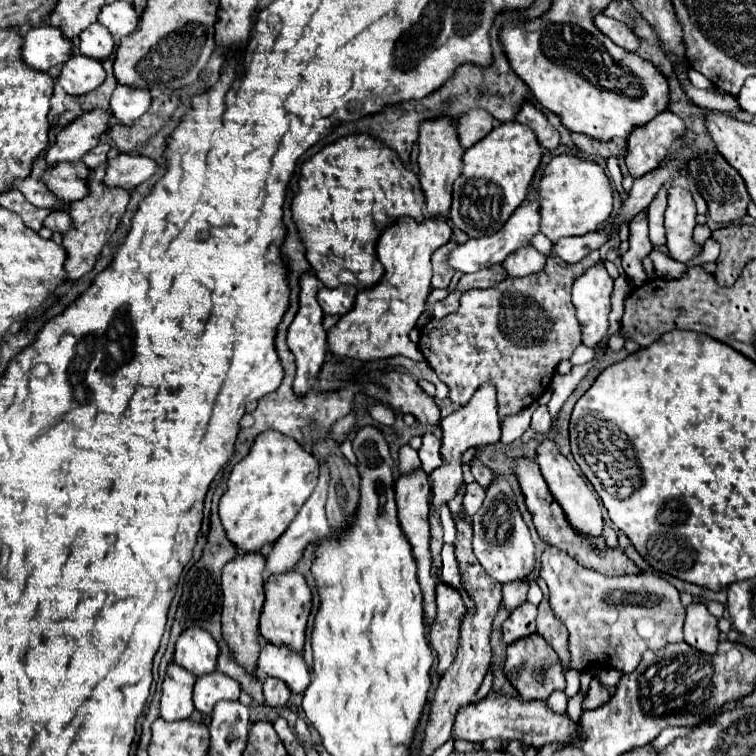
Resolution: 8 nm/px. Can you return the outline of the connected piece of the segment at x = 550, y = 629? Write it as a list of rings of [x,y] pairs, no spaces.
[[[538,580],[538,586],[544,592],[544,600],[538,604],[538,618],[536,618],[536,634],[542,636],[558,654],[560,664],[566,668],[570,662],[570,652],[568,652],[568,630],[560,620],[556,620],[554,612],[550,610],[548,604],[548,588],[542,580]]]

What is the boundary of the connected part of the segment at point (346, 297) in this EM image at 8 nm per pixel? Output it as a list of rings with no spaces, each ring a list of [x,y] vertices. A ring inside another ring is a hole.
[[[340,286],[340,288],[322,288],[318,292],[318,302],[326,314],[332,316],[344,316],[352,310],[358,290],[352,286]]]

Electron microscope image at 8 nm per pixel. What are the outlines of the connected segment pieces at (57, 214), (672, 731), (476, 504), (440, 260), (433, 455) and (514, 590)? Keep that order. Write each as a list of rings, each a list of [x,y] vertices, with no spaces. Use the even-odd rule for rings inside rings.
[[[62,210],[50,212],[50,216],[46,216],[46,220],[44,220],[44,226],[54,232],[64,232],[64,228],[68,228],[68,224],[72,224],[72,222],[68,220],[66,212],[62,212]]]
[[[666,728],[666,730],[652,742],[652,746],[654,746],[656,752],[660,752],[660,750],[664,750],[674,738],[684,736],[684,734],[688,734],[690,730],[692,730],[692,728]]]
[[[478,482],[468,484],[466,494],[464,494],[464,508],[468,512],[468,516],[472,516],[484,502],[484,488]]]
[[[448,242],[444,244],[442,248],[438,248],[434,254],[432,254],[432,270],[434,270],[434,276],[432,276],[432,286],[434,288],[448,288],[454,272],[452,268],[448,268],[448,264],[444,264],[444,256],[448,256],[448,252],[456,248],[456,242]]]
[[[424,434],[422,436],[422,448],[418,450],[420,460],[422,460],[422,470],[426,474],[432,474],[436,468],[442,466],[442,454],[440,454],[440,440],[434,434]]]
[[[504,584],[502,586],[502,606],[512,612],[514,608],[518,608],[522,602],[526,602],[526,594],[528,594],[528,584]]]

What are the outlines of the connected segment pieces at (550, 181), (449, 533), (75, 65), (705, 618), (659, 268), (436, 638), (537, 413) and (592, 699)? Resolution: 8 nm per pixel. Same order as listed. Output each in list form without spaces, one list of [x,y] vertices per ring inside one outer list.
[[[570,154],[552,156],[538,182],[540,232],[556,242],[564,236],[582,236],[602,228],[612,214],[612,190],[608,176],[596,162],[580,160]]]
[[[446,504],[441,507],[440,518],[444,530],[443,540],[445,543],[453,544],[456,539],[457,530],[454,521],[451,518],[450,509]]]
[[[74,54],[62,64],[58,84],[70,96],[82,96],[96,90],[106,78],[106,72],[98,60],[88,60],[86,56]]]
[[[692,602],[686,608],[684,620],[684,642],[700,652],[714,654],[718,648],[718,626],[716,618],[708,612],[708,608],[700,602]]]
[[[652,250],[650,252],[650,258],[654,262],[654,268],[656,268],[656,274],[660,278],[680,278],[684,272],[686,272],[686,266],[672,260],[668,254],[660,252],[660,250]]]
[[[440,584],[436,592],[436,604],[438,604],[438,616],[436,624],[432,624],[430,630],[430,644],[438,656],[438,674],[444,674],[444,670],[452,664],[456,656],[458,630],[466,606],[458,590],[448,584]]]
[[[538,406],[534,410],[534,414],[532,414],[532,428],[534,428],[534,432],[546,436],[548,430],[550,430],[550,424],[552,424],[552,416],[548,414],[548,408],[546,406]]]
[[[594,678],[590,682],[590,688],[588,688],[588,694],[582,702],[582,710],[594,710],[594,708],[600,708],[602,704],[606,704],[610,700],[610,694],[606,688],[600,686],[600,682]]]

